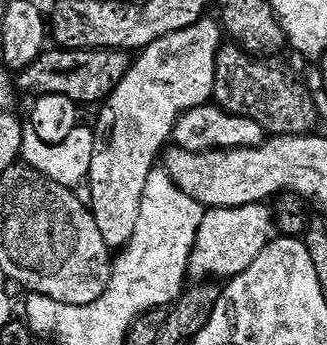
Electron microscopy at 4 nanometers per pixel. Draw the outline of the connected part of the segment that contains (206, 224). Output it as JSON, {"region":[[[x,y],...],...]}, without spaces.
{"region":[[[249,204],[237,208],[208,209],[201,220],[196,242],[192,246],[188,260],[187,274],[195,280],[230,280],[237,277],[261,252],[273,238],[272,207],[267,204]]]}

